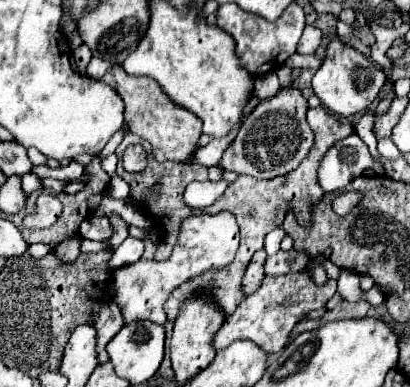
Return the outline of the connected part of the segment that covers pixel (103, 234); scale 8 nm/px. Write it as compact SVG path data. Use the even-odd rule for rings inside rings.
M88 216L79 227L82 238L90 240L108 240L112 236L112 226L108 218L98 218L98 216Z

